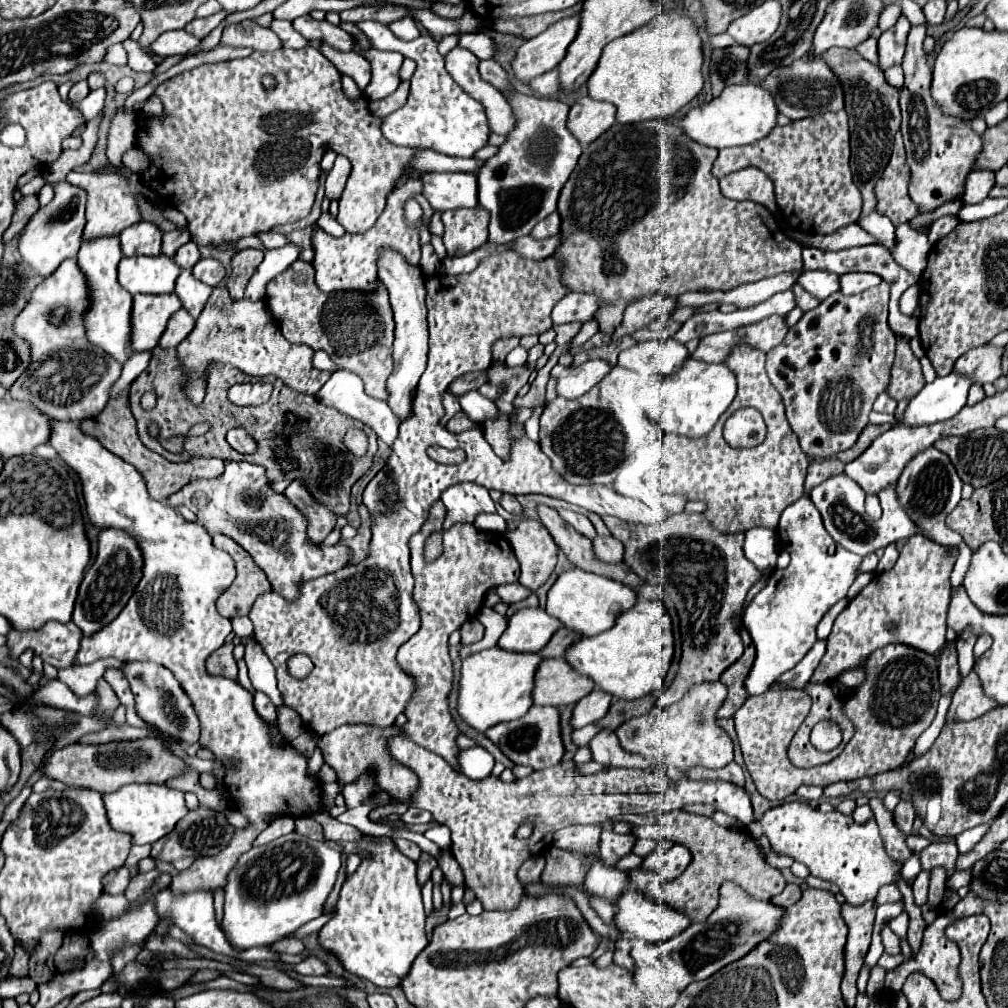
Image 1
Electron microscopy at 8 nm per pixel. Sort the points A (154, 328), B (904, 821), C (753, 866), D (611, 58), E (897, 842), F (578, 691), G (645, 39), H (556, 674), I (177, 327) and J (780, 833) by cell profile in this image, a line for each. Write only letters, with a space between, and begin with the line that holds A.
A
B
C
D G
E
F H
I
J

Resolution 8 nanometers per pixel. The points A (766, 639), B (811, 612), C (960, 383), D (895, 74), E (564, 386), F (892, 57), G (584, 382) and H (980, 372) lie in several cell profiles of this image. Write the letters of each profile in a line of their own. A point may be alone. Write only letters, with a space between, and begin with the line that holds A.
A B
C
D
E G
F
H

